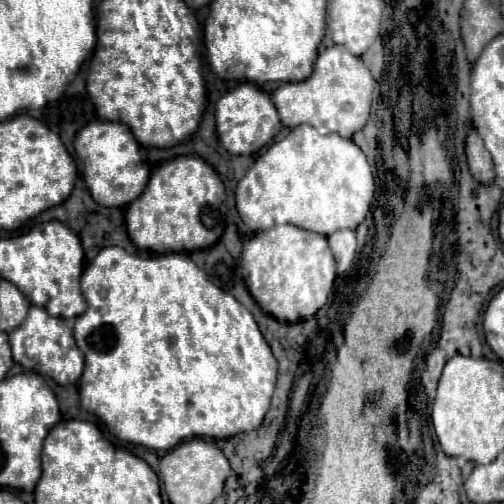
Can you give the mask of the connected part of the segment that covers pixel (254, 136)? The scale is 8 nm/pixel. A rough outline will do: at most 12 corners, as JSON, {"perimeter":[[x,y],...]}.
{"perimeter":[[242,83],[216,103],[220,143],[252,155],[282,127],[270,95]]}

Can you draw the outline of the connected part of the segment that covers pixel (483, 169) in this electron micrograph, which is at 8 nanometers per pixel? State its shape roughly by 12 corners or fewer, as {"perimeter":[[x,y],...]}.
{"perimeter":[[474,125],[466,135],[466,157],[476,181],[494,179],[492,157]]}

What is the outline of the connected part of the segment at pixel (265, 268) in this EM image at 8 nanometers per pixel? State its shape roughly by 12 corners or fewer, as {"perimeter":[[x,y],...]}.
{"perimeter":[[272,227],[242,249],[246,287],[288,323],[316,315],[336,279],[326,237]]}

